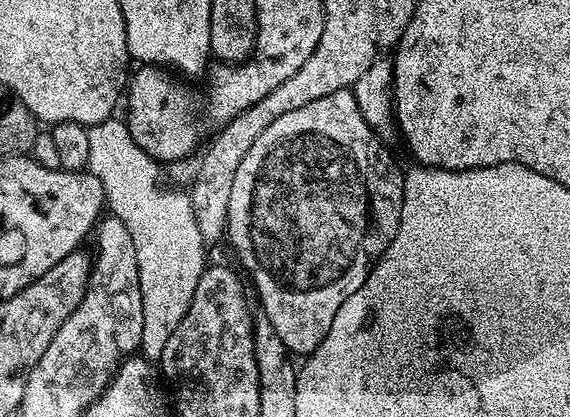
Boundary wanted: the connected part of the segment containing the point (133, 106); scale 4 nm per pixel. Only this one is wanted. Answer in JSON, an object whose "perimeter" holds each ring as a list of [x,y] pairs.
{"perimeter":[[[138,66],[135,69],[124,92],[124,119],[136,146],[159,162],[182,160],[194,151],[197,153],[203,143],[202,120],[194,113],[194,100],[189,90],[177,84],[173,80],[175,77],[165,68]]]}

